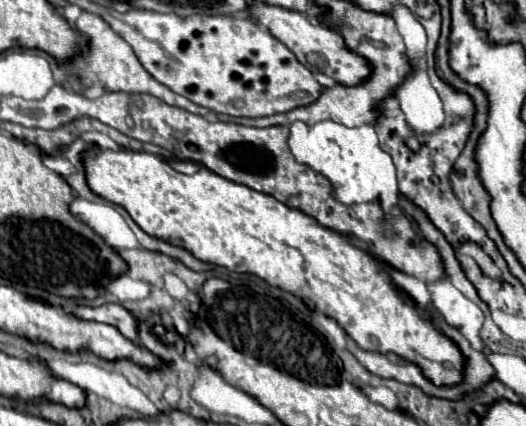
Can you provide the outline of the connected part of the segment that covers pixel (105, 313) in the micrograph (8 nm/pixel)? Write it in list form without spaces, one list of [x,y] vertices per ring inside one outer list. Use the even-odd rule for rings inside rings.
[[[104,304],[98,308],[90,308],[90,306],[78,306],[74,310],[74,314],[78,318],[84,320],[96,320],[96,322],[106,322],[116,326],[128,340],[136,342],[138,340],[138,320],[136,316],[124,308],[122,304]]]

